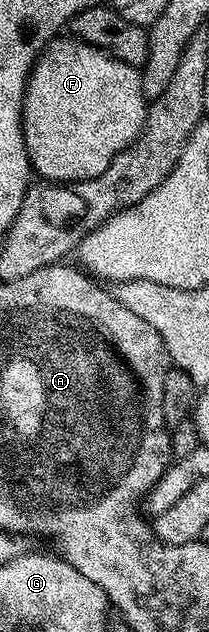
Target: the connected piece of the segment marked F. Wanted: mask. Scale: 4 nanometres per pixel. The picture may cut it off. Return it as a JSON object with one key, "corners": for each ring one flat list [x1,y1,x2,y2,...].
{"corners":[[70,35,51,42,35,60,27,90,23,96,23,138,31,168,47,183,74,183,99,177,113,163,115,156,129,147,143,130,148,98,136,66,119,61,104,49]]}

